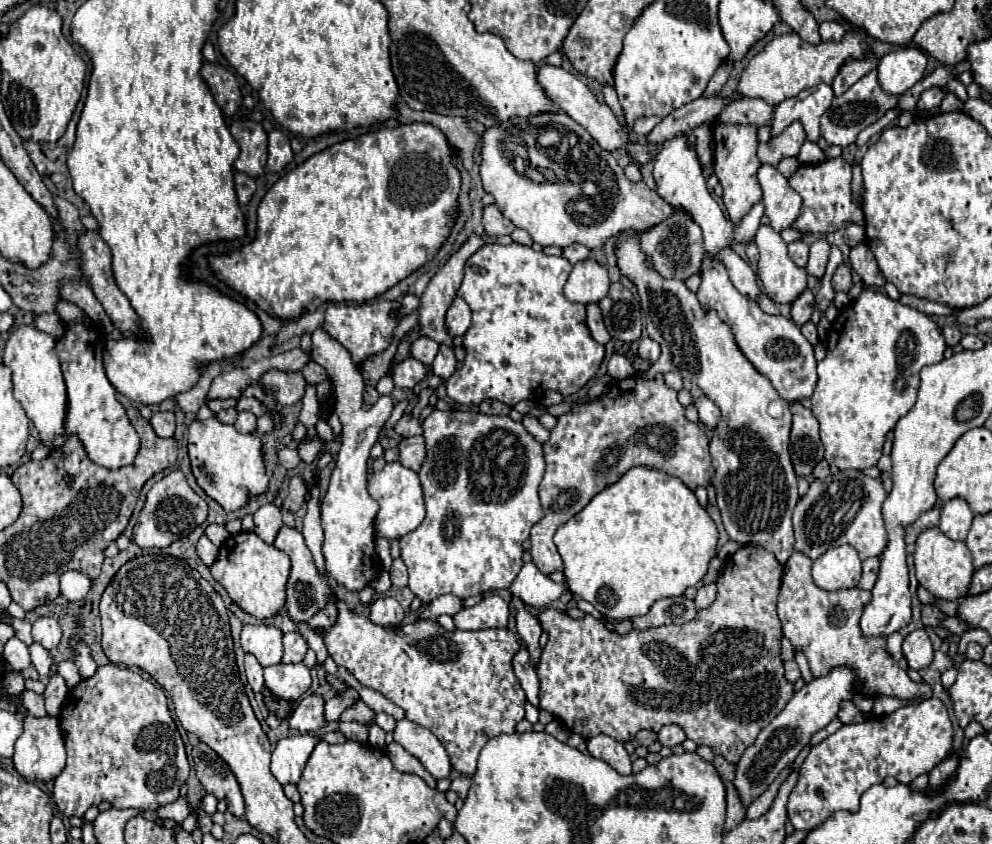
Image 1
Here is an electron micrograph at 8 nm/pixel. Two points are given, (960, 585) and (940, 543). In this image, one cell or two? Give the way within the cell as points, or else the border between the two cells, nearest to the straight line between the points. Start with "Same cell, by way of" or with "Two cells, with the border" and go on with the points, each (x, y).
Same cell, by way of (962, 581), (947, 566)

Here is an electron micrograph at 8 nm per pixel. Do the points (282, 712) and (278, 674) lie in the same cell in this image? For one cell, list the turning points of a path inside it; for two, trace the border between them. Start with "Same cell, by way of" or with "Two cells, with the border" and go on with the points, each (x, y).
Two cells, with the border (265, 687), (267, 687), (267, 689), (270, 689), (272, 691), (272, 694), (275, 694), (276, 696), (278, 696), (278, 698), (290, 701), (295, 705)

